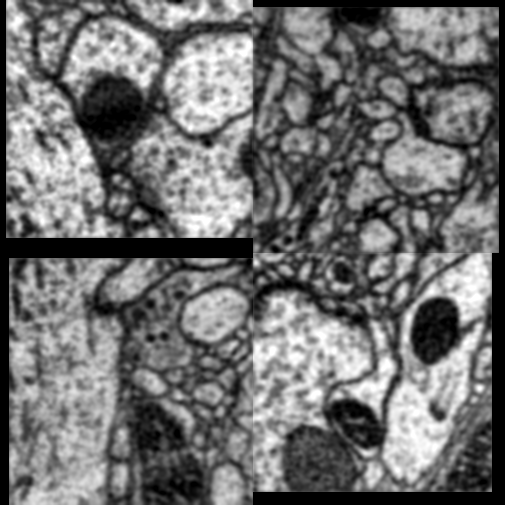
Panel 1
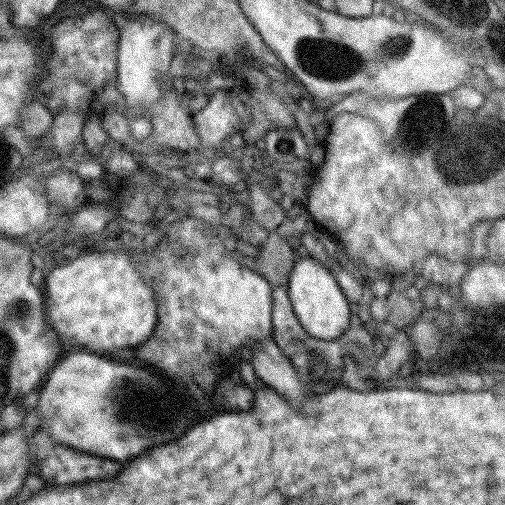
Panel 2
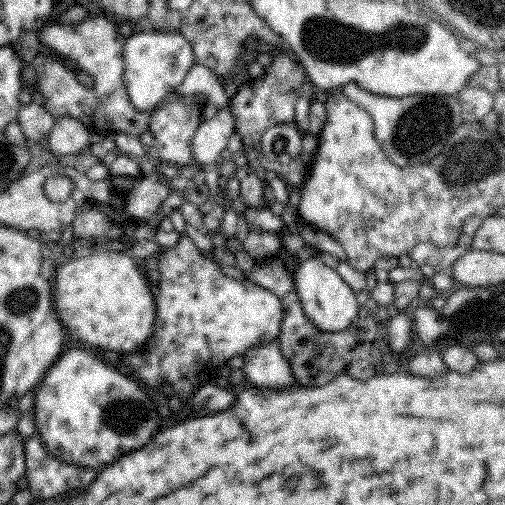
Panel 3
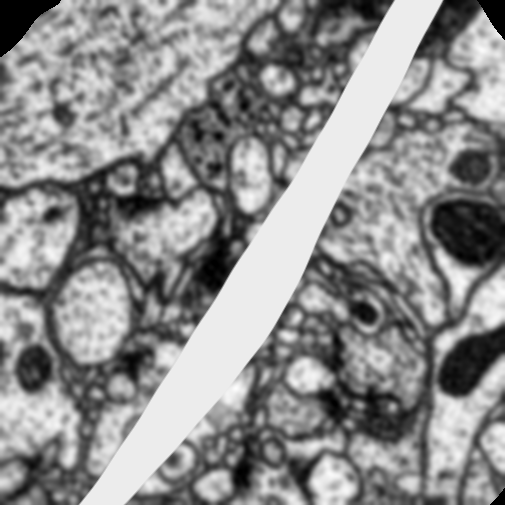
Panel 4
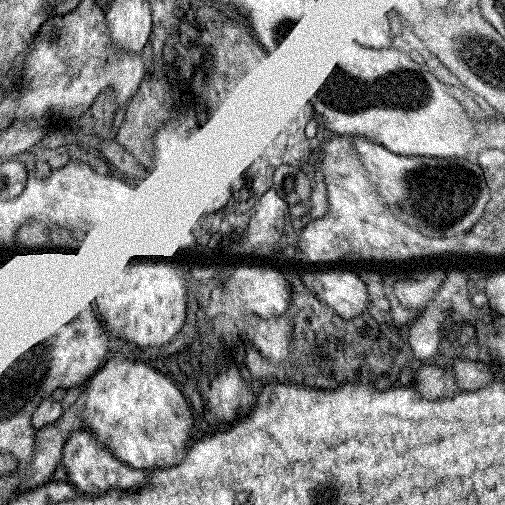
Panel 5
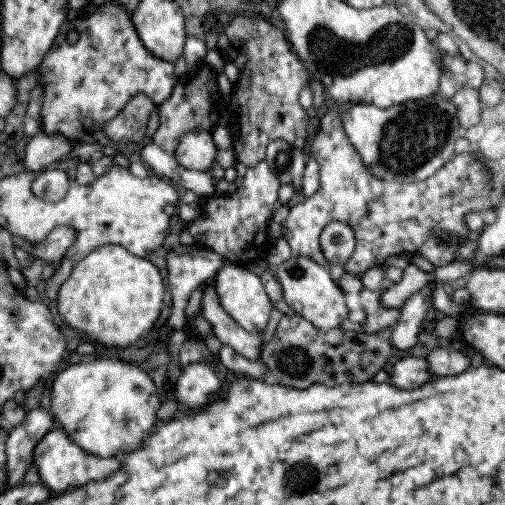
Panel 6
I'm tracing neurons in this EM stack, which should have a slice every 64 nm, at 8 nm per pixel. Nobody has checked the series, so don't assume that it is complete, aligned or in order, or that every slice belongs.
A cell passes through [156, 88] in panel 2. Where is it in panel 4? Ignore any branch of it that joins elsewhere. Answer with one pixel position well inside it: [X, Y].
[331, 483]

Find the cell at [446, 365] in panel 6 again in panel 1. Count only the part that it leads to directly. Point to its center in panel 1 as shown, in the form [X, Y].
[120, 482]

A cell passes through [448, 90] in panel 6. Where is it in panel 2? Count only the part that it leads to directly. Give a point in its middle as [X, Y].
[477, 79]

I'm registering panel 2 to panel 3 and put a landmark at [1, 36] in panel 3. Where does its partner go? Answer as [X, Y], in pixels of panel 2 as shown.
[7, 34]

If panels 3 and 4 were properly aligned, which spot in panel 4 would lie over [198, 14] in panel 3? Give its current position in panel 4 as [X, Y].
[380, 487]

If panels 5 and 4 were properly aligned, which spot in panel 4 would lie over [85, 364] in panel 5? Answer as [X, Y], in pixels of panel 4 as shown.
[14, 304]

